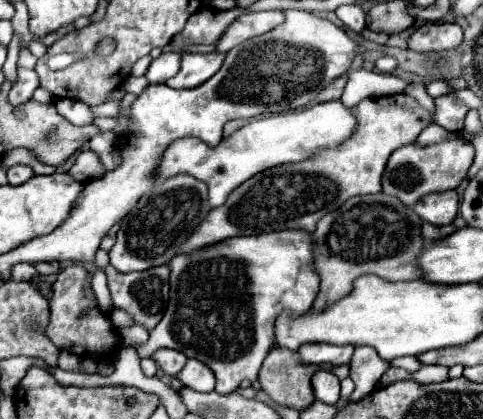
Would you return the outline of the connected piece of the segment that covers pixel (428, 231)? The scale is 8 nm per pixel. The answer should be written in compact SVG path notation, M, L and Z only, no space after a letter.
M422 224L422 238L426 240L426 242L434 242L434 240L438 240L438 238L446 238L450 232L454 232L456 230L456 226L454 224L448 224L448 226L442 226L442 228L438 228L438 226L432 226L432 224Z

